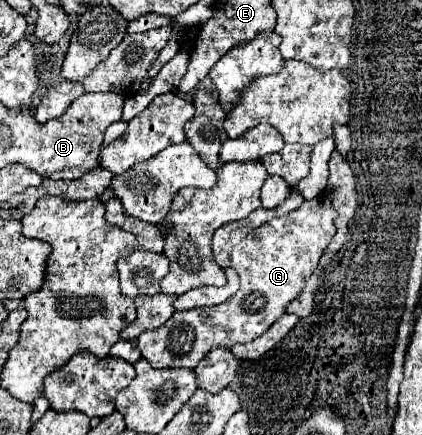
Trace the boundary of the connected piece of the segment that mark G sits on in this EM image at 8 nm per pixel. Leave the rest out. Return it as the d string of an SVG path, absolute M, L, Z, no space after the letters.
M319 195L317 199L305 201L299 209L291 211L289 215L271 219L269 223L265 223L265 225L257 227L255 231L251 231L231 251L231 267L241 277L239 291L231 299L221 303L221 305L203 307L203 309L199 307L199 309L189 309L189 311L175 311L173 317L165 325L161 325L159 329L141 333L137 337L137 345L139 345L141 355L155 369L163 369L163 367L189 367L189 369L195 369L197 363L209 353L211 347L215 347L215 345L233 347L235 343L249 343L249 341L257 339L259 335L263 335L285 313L287 303L301 295L301 291L305 287L305 281L317 269L325 247L329 245L329 241L335 235L335 223L333 223L335 217L337 217L337 211L333 209L331 199L327 195Z

